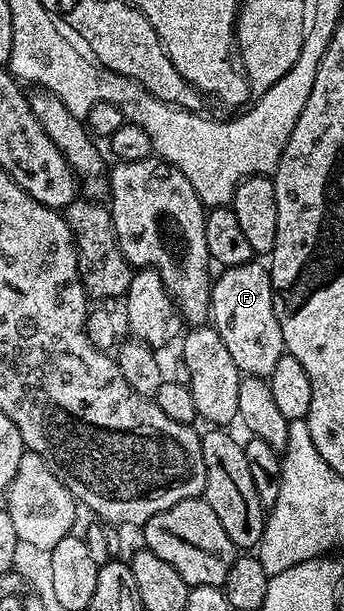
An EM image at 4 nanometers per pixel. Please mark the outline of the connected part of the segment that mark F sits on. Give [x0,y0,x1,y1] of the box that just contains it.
[210,260,284,378]

